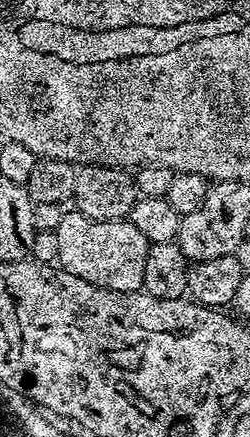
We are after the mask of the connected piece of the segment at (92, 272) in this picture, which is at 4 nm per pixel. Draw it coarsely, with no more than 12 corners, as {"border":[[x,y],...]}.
{"border":[[67,209],[59,267],[88,284],[142,290],[150,241],[129,220]]}

